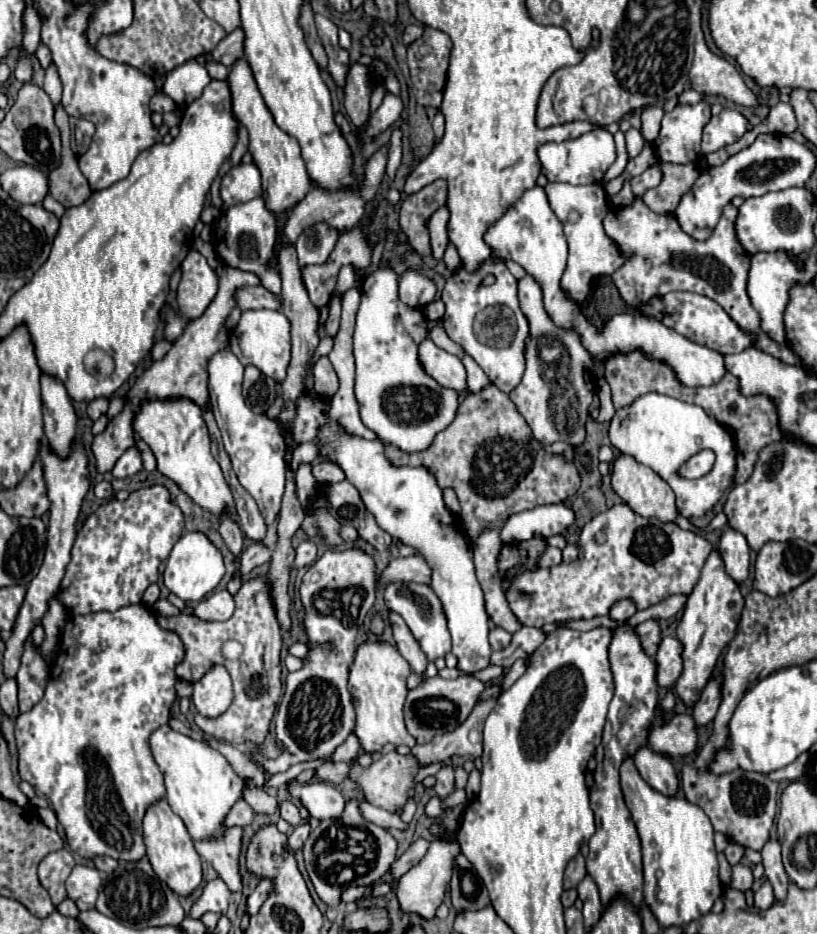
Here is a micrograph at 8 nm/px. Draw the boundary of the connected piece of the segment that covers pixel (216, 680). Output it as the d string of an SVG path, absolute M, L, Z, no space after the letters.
M214 666L202 680L194 684L192 702L198 714L216 718L232 704L232 682L224 666Z

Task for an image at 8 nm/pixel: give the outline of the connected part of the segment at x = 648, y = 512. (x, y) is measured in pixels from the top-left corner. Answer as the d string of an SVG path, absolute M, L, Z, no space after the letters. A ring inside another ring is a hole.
M618 456L612 462L612 488L614 492L640 516L656 516L662 522L672 522L676 518L676 504L674 504L674 492L672 488L648 466L640 464L632 456Z

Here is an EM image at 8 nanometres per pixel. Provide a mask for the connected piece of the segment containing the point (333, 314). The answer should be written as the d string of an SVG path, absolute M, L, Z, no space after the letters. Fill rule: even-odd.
M332 296L330 310L328 310L328 320L326 320L326 332L328 332L328 336L332 336L332 338L336 336L338 324L340 324L340 298Z

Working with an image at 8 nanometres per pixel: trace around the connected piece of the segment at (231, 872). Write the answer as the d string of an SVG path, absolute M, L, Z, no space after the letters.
M240 826L228 828L220 840L194 842L194 846L200 858L212 864L212 868L218 872L218 876L226 882L226 886L232 892L242 890L242 876L240 876L240 866L238 866L240 850L242 850L242 828Z

